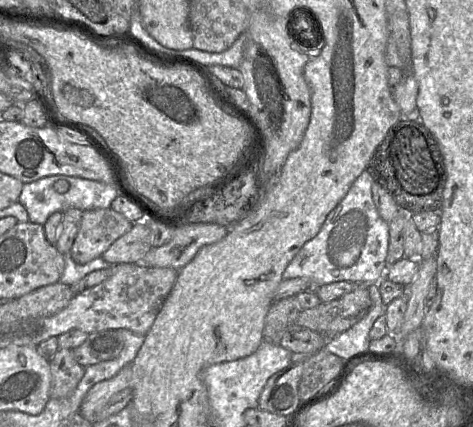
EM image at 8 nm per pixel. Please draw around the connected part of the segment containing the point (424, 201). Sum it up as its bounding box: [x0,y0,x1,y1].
[366,121,446,213]

